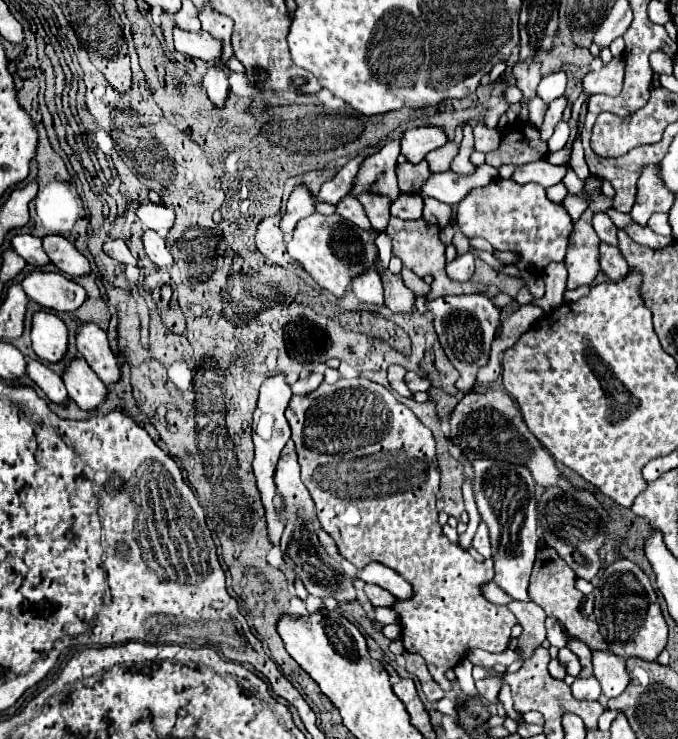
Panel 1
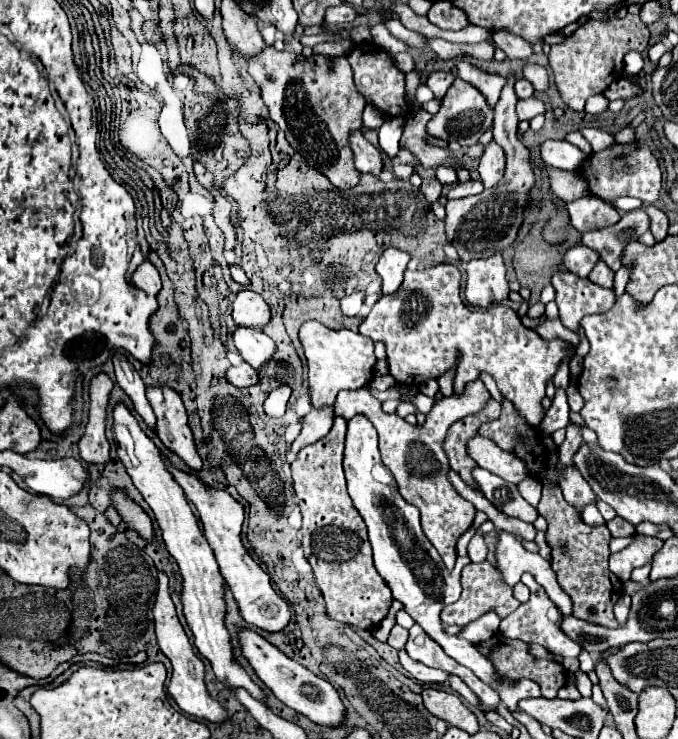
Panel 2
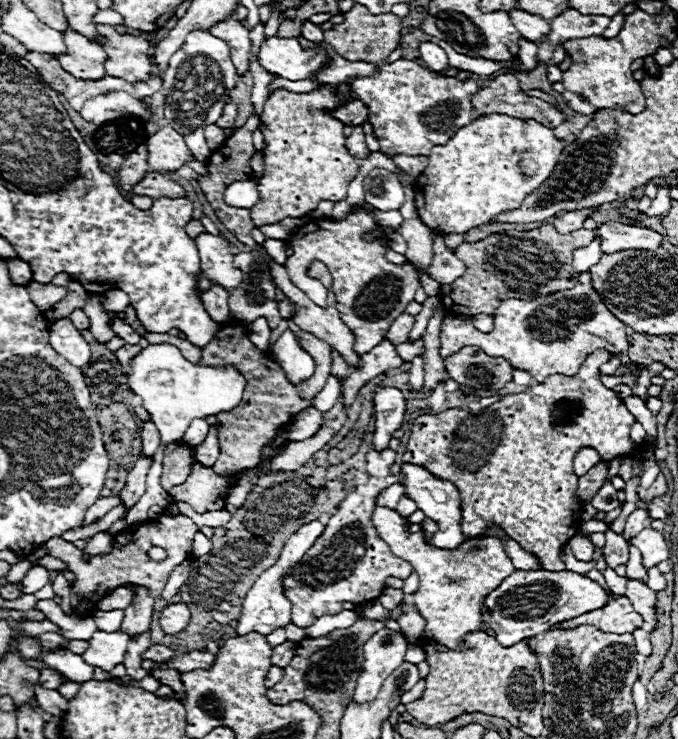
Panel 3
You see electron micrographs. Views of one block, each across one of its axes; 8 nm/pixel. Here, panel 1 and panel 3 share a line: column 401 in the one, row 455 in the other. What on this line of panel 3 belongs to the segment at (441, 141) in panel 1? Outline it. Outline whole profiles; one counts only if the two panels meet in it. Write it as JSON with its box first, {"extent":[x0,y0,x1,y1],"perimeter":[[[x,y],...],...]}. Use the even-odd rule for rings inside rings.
{"extent":[142,420,160,456],"perimeter":[[[152,420],[142,422],[142,454],[152,456],[160,448],[160,432]]]}

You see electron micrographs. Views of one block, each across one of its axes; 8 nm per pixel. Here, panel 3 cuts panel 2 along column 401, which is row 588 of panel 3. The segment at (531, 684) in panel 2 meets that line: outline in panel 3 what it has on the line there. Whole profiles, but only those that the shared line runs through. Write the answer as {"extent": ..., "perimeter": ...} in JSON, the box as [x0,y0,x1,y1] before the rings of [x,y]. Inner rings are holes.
{"extent":[482,570,608,646],"perimeter":[[[516,570],[510,574],[482,606],[482,624],[494,630],[502,646],[512,646],[526,636],[536,636],[552,624],[576,618],[584,612],[596,610],[608,602],[602,586],[576,572],[550,572],[550,570]]]}

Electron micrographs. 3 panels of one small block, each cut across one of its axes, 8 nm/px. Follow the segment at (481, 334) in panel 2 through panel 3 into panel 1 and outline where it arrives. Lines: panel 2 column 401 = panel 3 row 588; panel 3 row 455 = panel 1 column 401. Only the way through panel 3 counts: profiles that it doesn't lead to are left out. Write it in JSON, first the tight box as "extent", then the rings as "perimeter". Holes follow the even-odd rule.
{"extent":[388,366,412,398],"perimeter":[[[390,366],[388,368],[388,382],[390,382],[390,386],[392,386],[392,390],[396,390],[400,396],[404,396],[404,398],[412,398],[412,392],[408,390],[408,386],[404,384],[404,374],[406,374],[406,370],[402,368],[402,366]]]}

